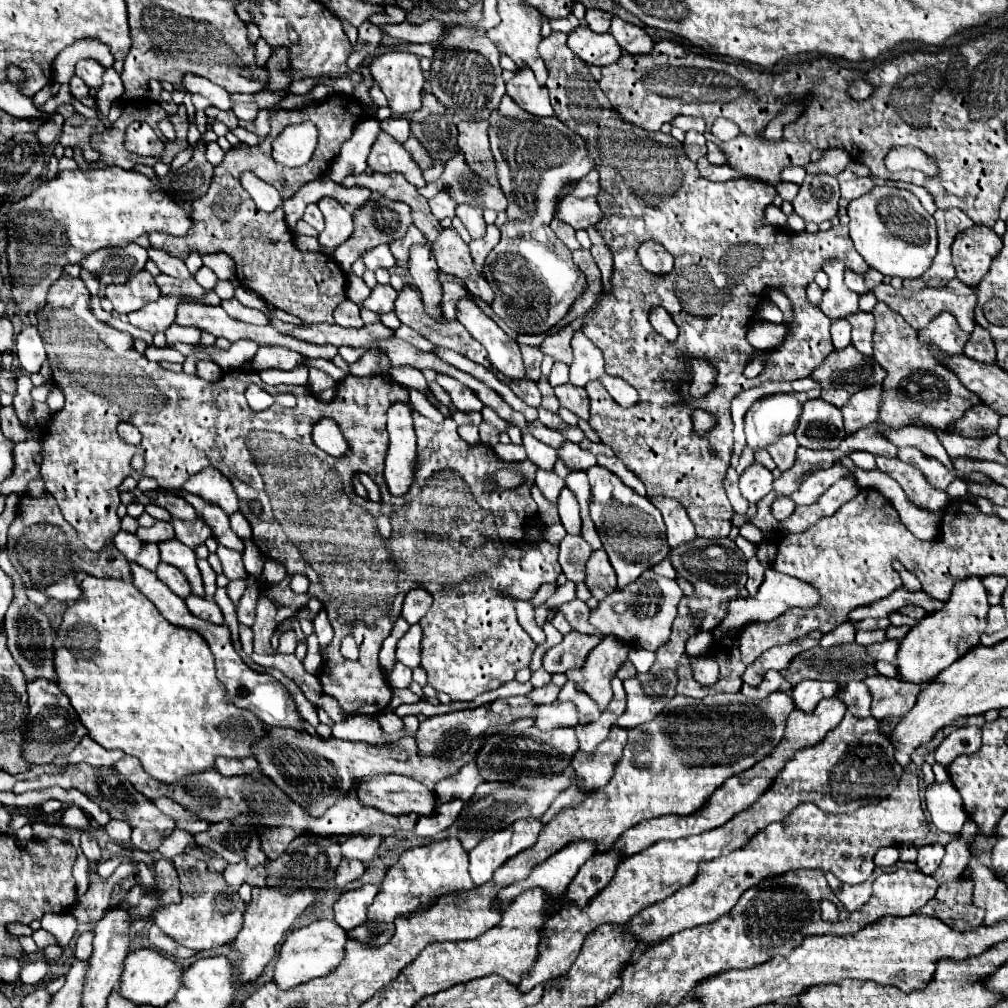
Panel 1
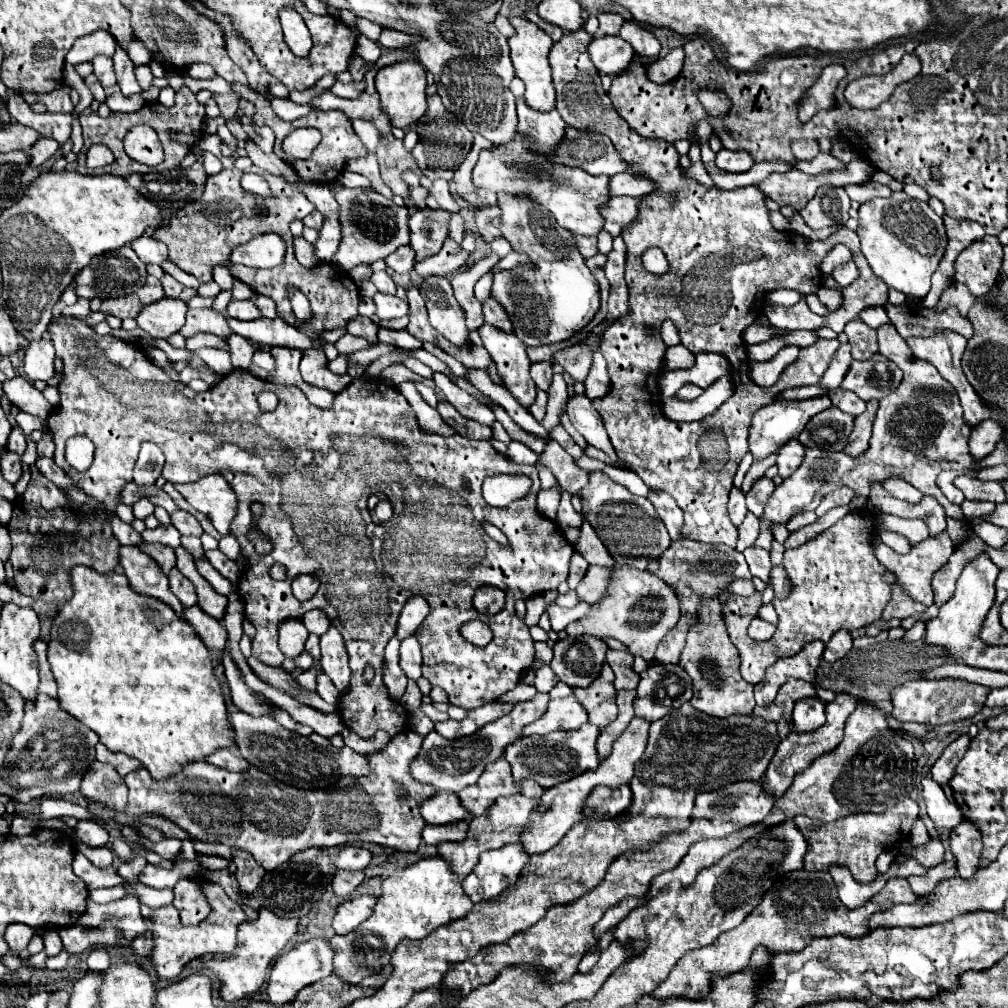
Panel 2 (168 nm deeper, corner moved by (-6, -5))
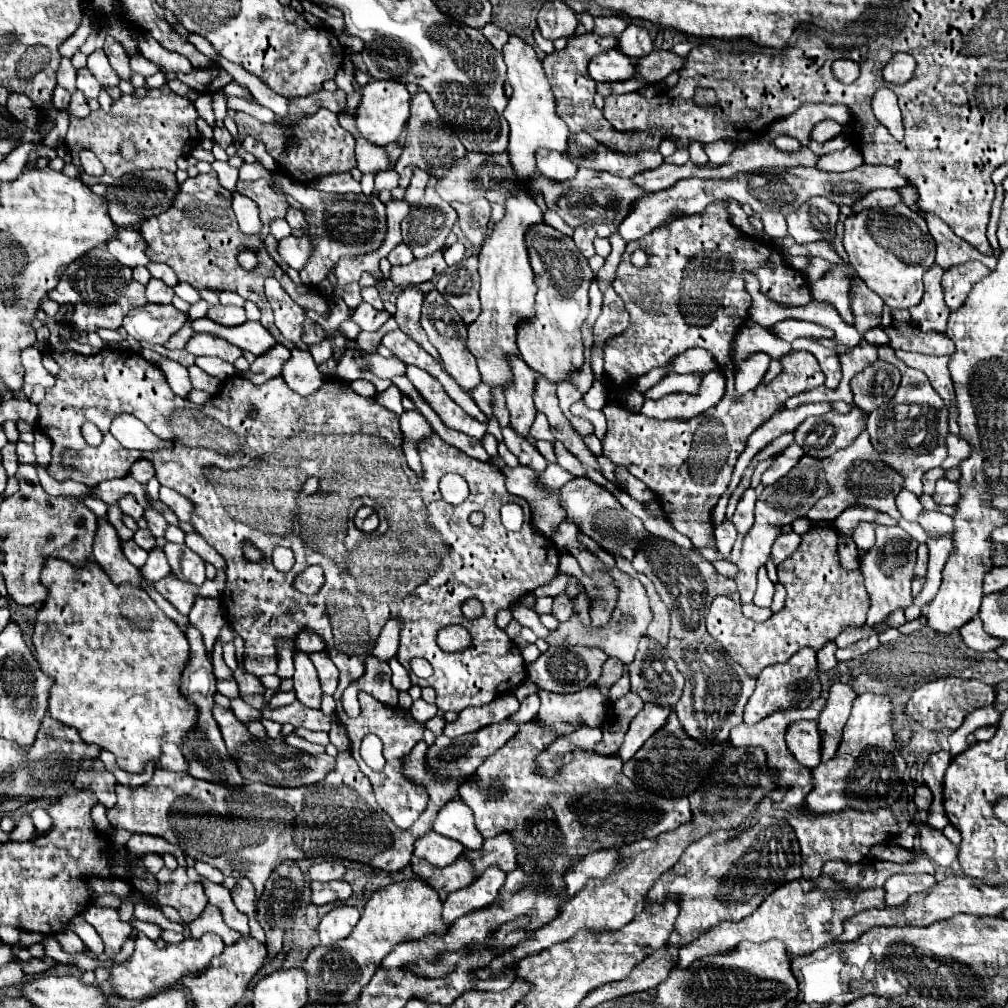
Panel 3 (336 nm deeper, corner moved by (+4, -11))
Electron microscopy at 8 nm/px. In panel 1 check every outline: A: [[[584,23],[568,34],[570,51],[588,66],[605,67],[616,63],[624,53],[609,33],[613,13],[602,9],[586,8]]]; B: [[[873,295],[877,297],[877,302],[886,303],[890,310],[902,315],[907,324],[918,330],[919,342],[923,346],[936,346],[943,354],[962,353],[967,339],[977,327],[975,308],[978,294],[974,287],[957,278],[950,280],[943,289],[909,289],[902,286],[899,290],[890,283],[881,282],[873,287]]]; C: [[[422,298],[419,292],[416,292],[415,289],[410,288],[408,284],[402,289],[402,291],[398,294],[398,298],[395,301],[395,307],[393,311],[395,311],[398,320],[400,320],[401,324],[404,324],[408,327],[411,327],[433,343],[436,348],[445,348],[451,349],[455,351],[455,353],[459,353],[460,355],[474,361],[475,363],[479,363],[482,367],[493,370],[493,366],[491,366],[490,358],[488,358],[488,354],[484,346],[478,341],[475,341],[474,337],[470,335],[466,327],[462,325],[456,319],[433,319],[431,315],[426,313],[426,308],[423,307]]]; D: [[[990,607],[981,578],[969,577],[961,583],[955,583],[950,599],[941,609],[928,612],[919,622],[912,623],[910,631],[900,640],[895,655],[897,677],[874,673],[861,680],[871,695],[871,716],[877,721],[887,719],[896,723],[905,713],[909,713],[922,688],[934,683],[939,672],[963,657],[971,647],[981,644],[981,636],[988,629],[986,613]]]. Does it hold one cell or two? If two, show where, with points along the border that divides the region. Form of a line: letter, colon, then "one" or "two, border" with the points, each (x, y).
A: two, border (583, 24), (595, 32), (608, 32)
B: two, border (918, 330), (926, 326), (938, 313), (948, 312), (957, 321), (957, 324), (970, 334)
C: one
D: two, border (896, 677), (903, 682), (916, 684), (921, 689)

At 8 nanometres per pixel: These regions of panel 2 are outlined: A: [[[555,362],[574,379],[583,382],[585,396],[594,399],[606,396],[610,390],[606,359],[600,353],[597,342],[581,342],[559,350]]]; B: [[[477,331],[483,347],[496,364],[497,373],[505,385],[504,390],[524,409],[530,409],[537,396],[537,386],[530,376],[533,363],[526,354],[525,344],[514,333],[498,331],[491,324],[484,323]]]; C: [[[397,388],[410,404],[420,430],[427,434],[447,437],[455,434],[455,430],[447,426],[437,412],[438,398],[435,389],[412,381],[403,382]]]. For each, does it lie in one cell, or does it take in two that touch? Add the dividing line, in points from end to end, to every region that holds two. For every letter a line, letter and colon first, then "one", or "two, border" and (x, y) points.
A: two, border (597, 348), (592, 351), (592, 363), (583, 382)
B: one
C: two, border (414, 383), (413, 385), (419, 395), (429, 405), (436, 408)

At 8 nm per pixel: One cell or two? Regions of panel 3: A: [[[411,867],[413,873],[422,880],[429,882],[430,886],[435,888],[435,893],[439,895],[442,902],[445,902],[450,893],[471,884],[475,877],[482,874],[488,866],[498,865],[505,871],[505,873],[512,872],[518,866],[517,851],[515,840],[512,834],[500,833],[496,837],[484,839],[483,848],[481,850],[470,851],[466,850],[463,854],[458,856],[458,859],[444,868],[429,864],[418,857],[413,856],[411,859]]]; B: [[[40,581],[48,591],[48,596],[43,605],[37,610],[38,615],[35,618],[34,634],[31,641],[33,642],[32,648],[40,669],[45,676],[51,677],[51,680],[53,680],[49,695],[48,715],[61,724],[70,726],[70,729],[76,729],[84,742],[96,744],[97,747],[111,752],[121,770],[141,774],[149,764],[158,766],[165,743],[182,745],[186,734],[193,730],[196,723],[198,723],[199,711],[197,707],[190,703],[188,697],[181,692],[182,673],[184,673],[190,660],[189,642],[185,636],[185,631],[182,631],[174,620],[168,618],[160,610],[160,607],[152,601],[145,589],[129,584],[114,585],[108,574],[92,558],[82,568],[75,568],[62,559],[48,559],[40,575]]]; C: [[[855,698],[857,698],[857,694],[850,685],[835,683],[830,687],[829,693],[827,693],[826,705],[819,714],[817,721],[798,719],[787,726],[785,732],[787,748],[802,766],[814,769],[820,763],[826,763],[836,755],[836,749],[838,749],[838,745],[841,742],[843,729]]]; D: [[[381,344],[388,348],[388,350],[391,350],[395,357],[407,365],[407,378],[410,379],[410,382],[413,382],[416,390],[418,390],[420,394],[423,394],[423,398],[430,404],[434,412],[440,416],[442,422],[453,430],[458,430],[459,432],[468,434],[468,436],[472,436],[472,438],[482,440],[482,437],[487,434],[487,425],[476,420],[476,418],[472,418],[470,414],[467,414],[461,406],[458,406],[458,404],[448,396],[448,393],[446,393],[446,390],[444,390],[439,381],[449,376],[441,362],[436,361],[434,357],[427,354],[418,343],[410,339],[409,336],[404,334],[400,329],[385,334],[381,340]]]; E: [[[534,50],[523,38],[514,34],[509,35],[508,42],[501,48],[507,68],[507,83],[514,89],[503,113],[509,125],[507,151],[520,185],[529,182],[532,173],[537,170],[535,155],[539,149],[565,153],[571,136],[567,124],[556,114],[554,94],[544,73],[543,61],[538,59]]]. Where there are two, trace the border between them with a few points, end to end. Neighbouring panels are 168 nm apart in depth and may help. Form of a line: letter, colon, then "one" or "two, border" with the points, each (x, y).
A: two, border (464, 853), (471, 860), (475, 876)
B: one
C: two, border (817, 721), (816, 727), (820, 739), (821, 762)
D: two, border (407, 365), (417, 365), (438, 381)
E: one

